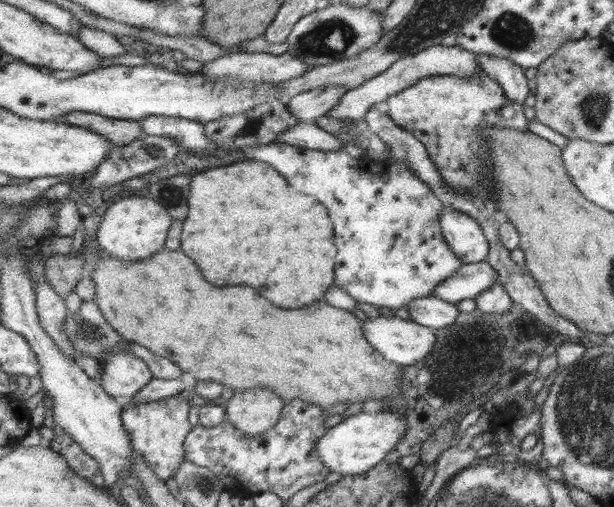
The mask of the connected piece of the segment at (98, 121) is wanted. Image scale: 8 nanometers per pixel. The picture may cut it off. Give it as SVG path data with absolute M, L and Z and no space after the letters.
M72 112L63 116L70 124L98 132L114 142L116 146L127 146L145 135L140 121L133 119L109 118L93 112Z

